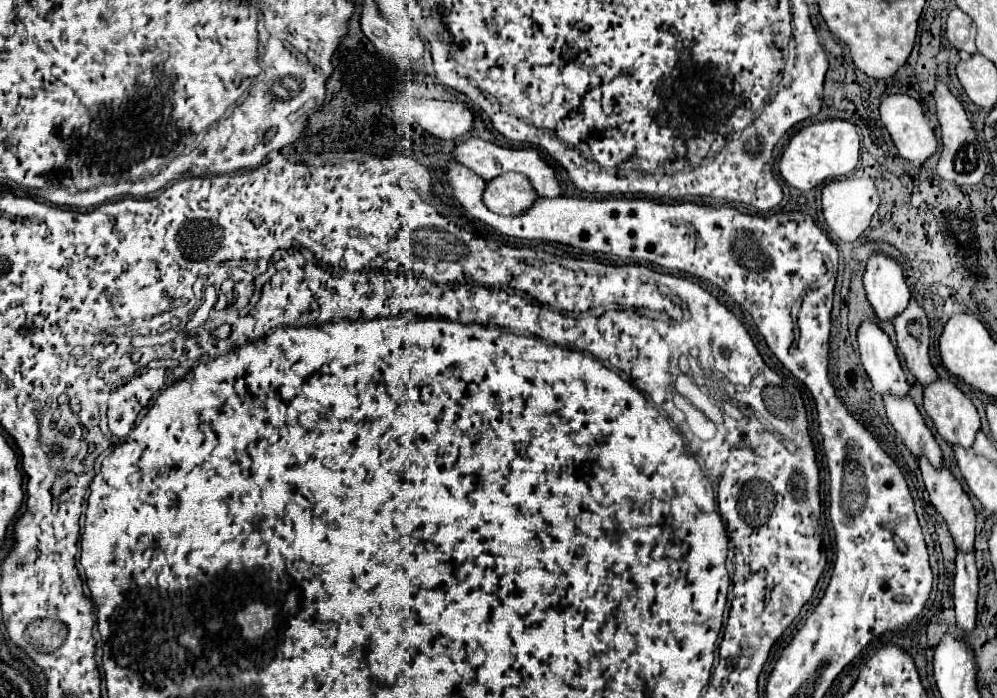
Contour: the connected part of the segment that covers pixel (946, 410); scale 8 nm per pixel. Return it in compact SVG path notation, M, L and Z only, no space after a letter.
M937 379L923 391L925 411L933 419L937 433L949 445L969 449L979 431L979 413L971 399L961 393L951 381Z

